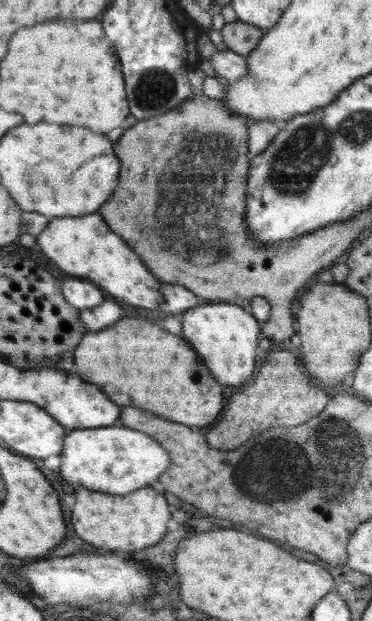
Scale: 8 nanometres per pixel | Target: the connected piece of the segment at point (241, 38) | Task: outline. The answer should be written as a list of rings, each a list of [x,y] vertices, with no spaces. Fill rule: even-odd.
[[[237,20],[232,24],[226,24],[226,26],[222,27],[221,36],[224,43],[226,43],[227,50],[248,57],[250,52],[256,49],[265,33],[258,26]]]

